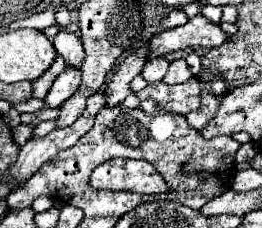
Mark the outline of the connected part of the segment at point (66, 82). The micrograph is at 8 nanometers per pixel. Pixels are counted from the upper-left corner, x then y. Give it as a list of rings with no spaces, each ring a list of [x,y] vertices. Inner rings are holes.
[[[67,67],[53,83],[53,87],[49,89],[47,97],[45,97],[45,105],[51,107],[59,107],[63,101],[67,101],[75,89],[79,89],[79,81],[81,81],[81,73],[75,67]]]

